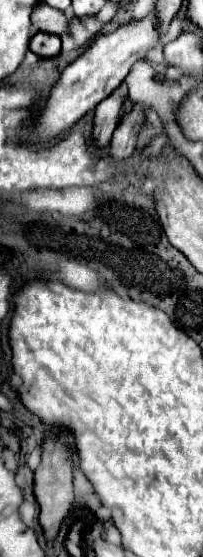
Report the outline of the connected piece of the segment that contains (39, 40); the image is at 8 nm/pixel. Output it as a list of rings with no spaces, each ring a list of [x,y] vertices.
[[[37,33],[33,35],[31,43],[29,43],[29,49],[39,55],[39,57],[57,57],[59,51],[61,51],[61,39],[57,35],[47,35],[47,33]]]

